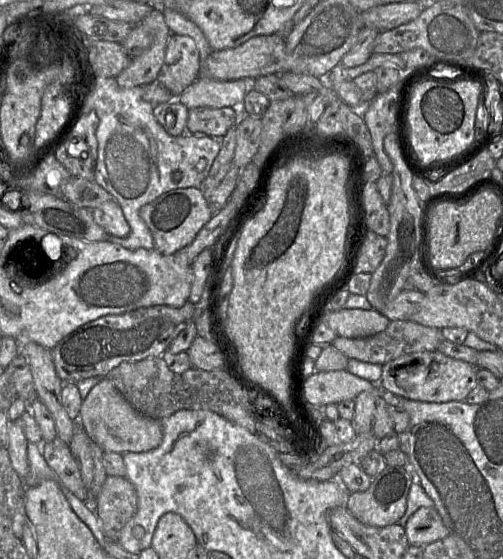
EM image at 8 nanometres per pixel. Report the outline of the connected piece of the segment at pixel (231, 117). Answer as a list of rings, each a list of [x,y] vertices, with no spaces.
[[[197,107],[189,109],[186,132],[223,137],[231,126],[239,125],[241,114],[241,112],[238,114],[237,110],[232,107]]]

